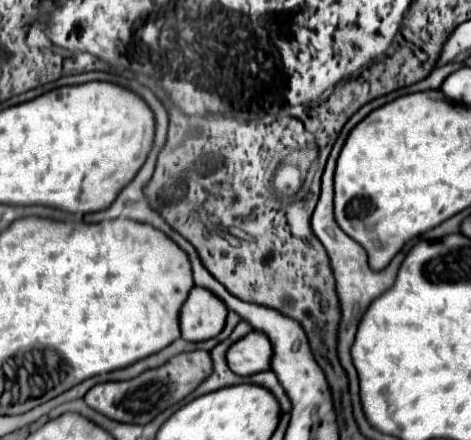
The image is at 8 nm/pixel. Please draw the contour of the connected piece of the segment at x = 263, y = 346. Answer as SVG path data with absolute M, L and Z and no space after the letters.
M251 331L249 335L245 335L229 347L227 365L235 375L247 377L269 369L269 355L269 339L265 339L265 335L257 335L255 331Z

